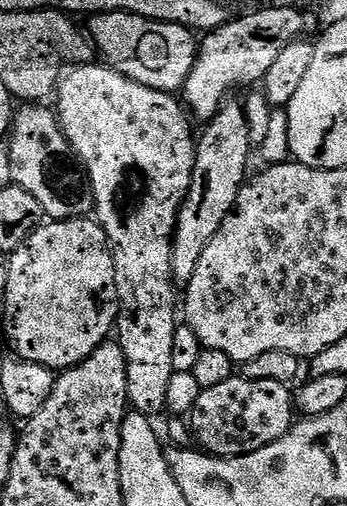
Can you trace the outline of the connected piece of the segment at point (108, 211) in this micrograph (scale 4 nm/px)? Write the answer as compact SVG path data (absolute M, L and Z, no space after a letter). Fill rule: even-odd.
M101 61L82 63L73 65L62 74L55 90L55 114L58 123L61 124L61 132L65 134L65 140L73 146L74 153L81 160L86 175L89 176L89 184L93 190L93 211L95 218L100 223L105 236L109 242L109 249L113 252L113 290L117 300L117 322L115 324L115 339L121 344L123 357L125 358L125 368L127 369L127 397L129 407L138 415L157 417L165 411L167 401L167 384L171 382L174 370L171 365L171 344L175 342L175 329L179 325L179 311L173 308L173 302L178 302L179 295L175 290L173 282L173 270L171 269L171 249L173 248L173 230L177 228L177 214L181 208L181 203L185 199L187 189L191 185L193 176L193 163L197 159L197 148L195 146L195 131L189 128L191 124L190 116L183 106L182 100L176 94L167 91L156 91L147 85L139 85L123 73L119 73L113 67Z

